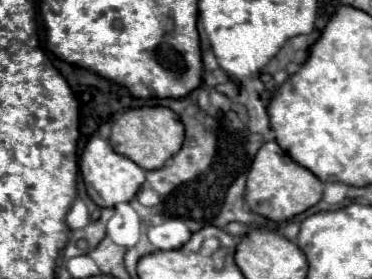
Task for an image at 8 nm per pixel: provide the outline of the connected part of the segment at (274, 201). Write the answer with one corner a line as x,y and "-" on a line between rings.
267,141
253,159
249,177
247,177
247,205
251,211
273,219
285,221
291,219
309,207
313,207
323,195
323,183
319,177
309,173
309,169
297,165
279,145
277,141

